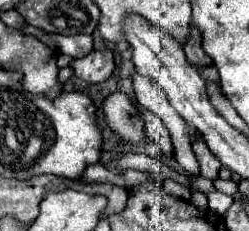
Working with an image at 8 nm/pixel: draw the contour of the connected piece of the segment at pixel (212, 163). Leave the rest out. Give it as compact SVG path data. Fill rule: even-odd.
M193 138L193 152L195 152L195 158L199 162L199 176L205 176L209 180L217 178L217 172L221 168L219 160L209 152L209 148L205 146L205 142L201 138Z

